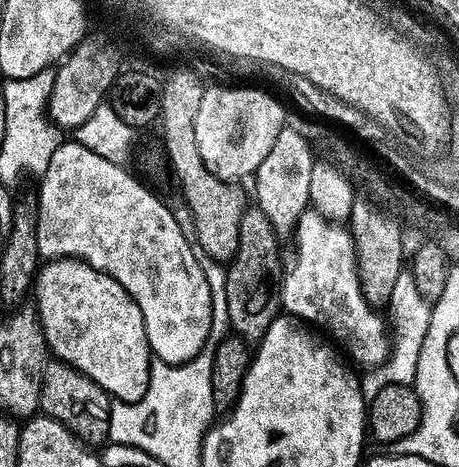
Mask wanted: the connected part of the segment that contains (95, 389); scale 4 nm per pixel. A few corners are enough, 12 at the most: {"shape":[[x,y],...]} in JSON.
{"shape":[[49,362],[41,412],[90,446],[110,443],[111,398]]}

